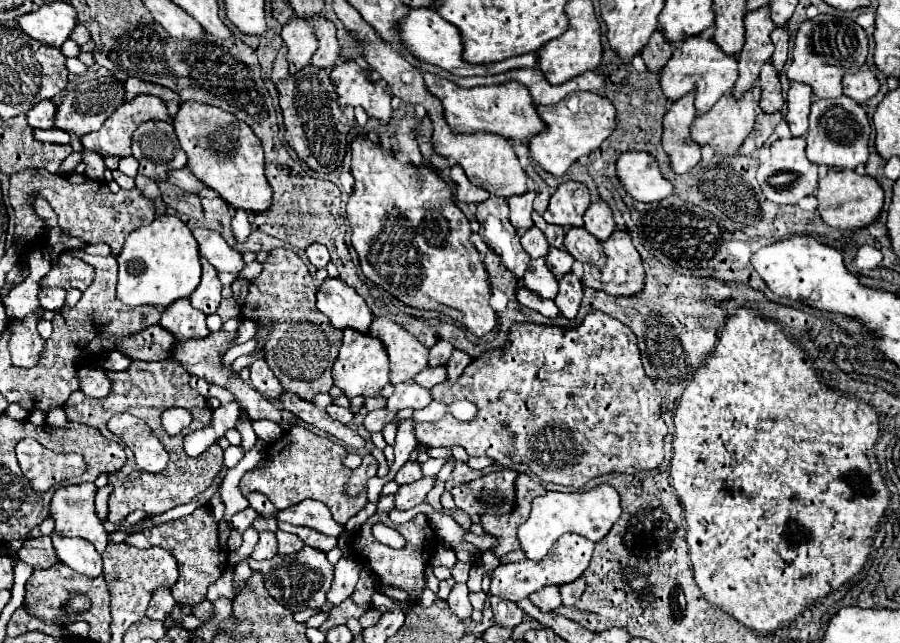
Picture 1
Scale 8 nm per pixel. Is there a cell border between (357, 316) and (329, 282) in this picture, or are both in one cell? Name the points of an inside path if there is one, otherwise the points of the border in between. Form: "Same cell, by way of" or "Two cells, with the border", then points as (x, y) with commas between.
Same cell, by way of (348, 299)

